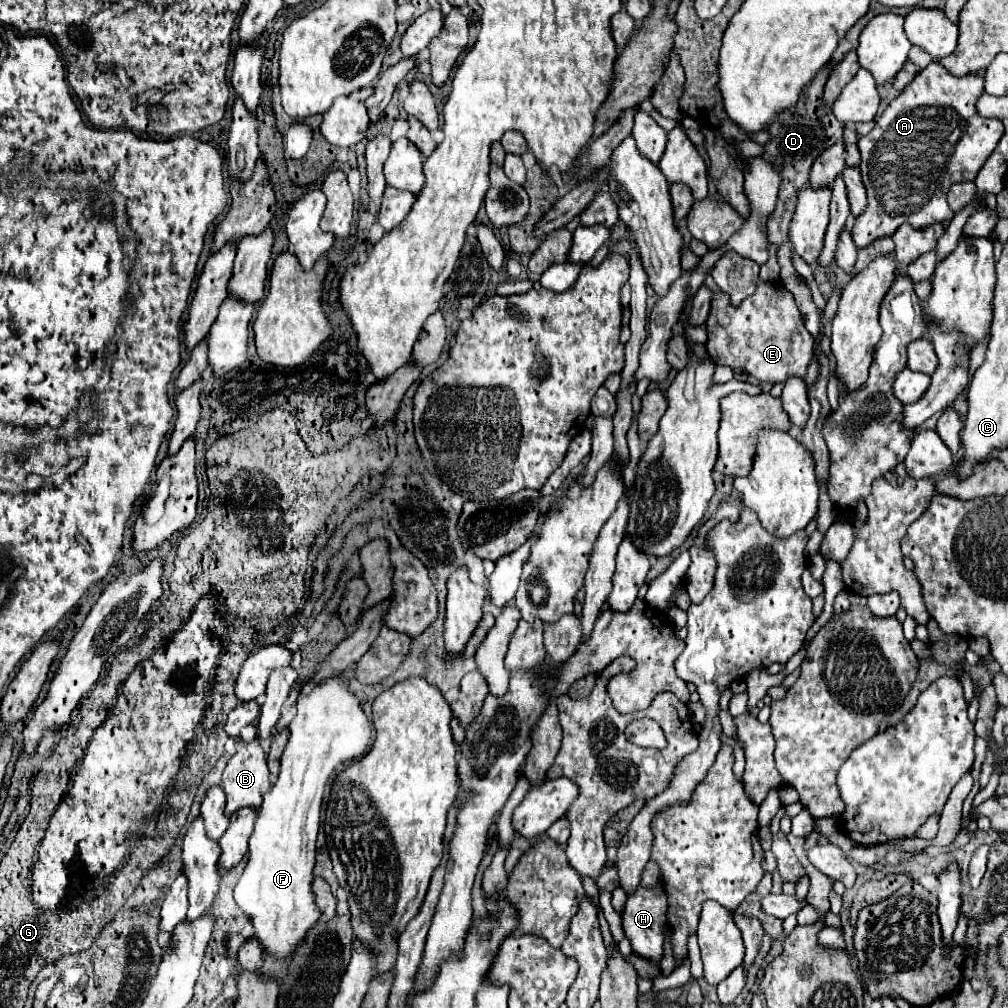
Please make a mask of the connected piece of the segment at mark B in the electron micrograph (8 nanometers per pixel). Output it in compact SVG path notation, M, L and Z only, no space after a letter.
M259 740L237 742L237 752L229 758L223 772L223 788L227 794L225 814L231 816L239 808L259 808L261 798L271 790L267 756Z

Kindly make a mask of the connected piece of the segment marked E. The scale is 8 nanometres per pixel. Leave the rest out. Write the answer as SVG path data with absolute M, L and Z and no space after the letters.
M759 280L757 290L739 308L733 308L727 294L713 288L711 310L707 316L707 350L717 364L743 368L759 380L785 382L791 376L805 378L807 366L813 360L813 340L803 326L803 318L793 294L783 284Z

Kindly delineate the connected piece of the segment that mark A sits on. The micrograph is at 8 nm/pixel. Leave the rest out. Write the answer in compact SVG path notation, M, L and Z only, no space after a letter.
M939 62L923 68L917 78L885 108L885 112L875 120L875 128L861 136L857 146L861 152L861 178L867 188L867 210L855 218L851 236L857 248L865 248L871 242L895 234L895 230L909 222L915 228L929 226L933 222L945 222L955 216L947 204L949 186L955 182L973 180L985 160L995 150L1003 136L1003 124L995 118L983 118L975 110L975 102L983 92L983 76L965 74L951 76L951 72Z

